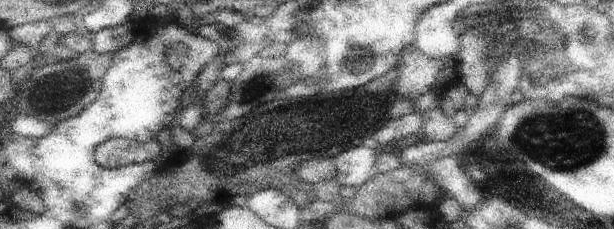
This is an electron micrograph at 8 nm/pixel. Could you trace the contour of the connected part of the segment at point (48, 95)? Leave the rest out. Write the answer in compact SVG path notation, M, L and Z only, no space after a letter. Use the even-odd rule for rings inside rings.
M89 50L76 58L35 68L19 85L18 111L24 115L36 115L44 121L50 121L53 125L69 117L76 117L98 97L114 54L99 54L95 50Z

